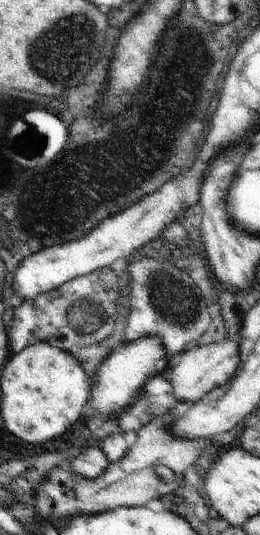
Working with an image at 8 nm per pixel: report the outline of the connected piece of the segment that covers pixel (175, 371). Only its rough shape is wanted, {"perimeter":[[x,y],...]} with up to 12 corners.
{"perimeter":[[239,344],[189,347],[163,376],[178,400],[200,400],[240,364]]}

